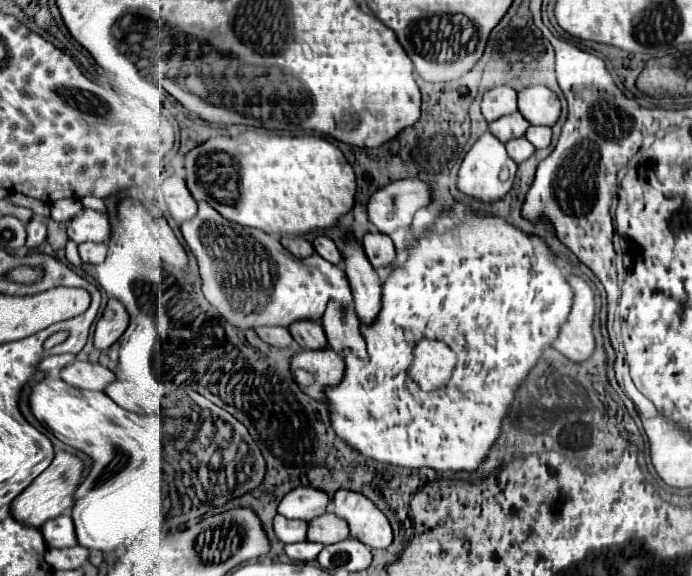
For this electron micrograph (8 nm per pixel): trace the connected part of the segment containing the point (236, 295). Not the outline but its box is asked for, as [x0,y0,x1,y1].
[180,202,352,328]

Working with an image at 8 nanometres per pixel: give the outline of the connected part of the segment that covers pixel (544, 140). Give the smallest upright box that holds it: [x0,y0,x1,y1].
[526,126,552,148]

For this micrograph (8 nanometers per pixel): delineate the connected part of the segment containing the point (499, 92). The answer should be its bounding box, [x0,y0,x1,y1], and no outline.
[482,86,516,124]

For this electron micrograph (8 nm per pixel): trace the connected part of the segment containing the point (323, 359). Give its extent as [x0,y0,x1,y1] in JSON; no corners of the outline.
[290,348,344,400]

